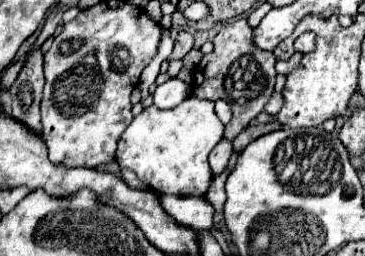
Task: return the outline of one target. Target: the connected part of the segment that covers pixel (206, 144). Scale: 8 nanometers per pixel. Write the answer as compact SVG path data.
M188 97L186 103L174 109L144 109L118 141L116 161L132 169L138 179L160 195L204 196L212 183L212 169L208 163L210 151L222 139L225 126L214 113L214 101Z

